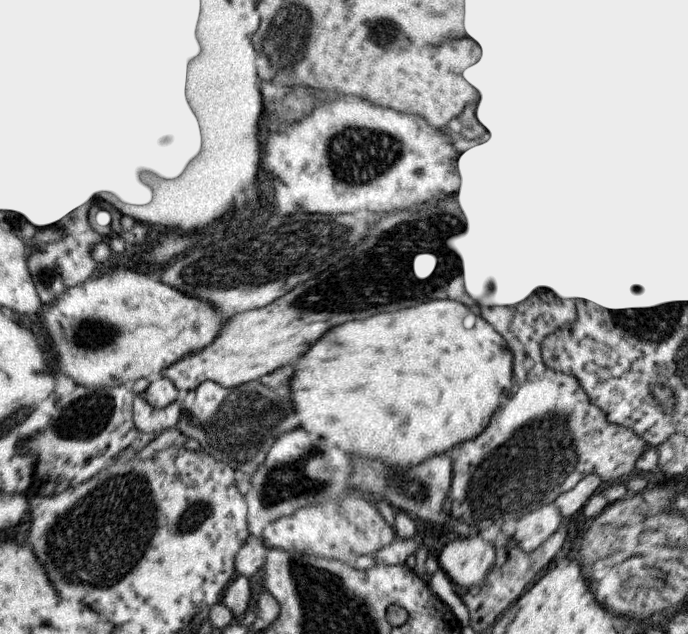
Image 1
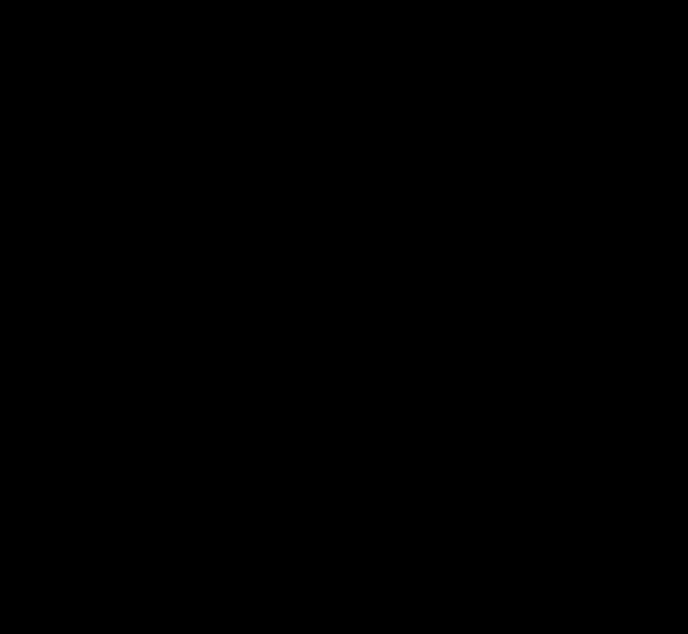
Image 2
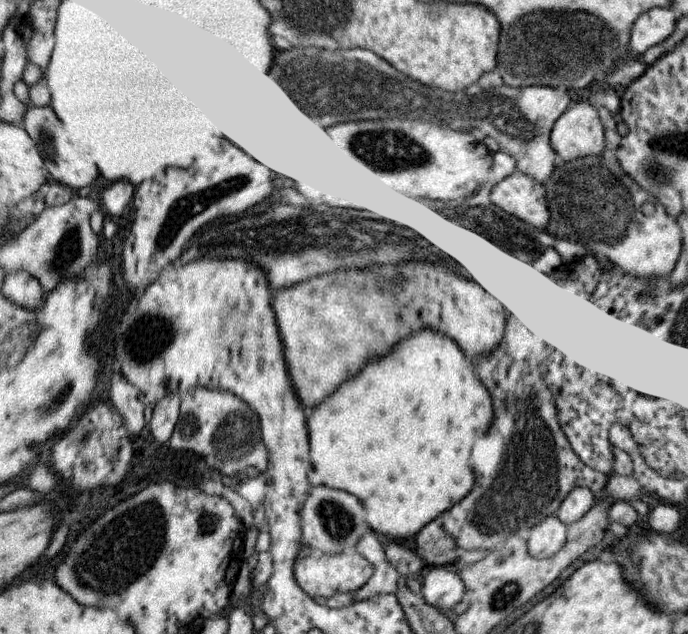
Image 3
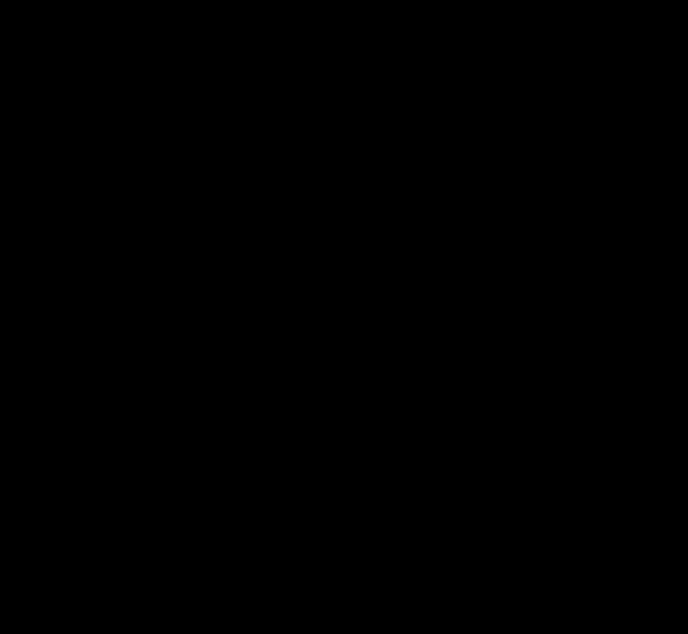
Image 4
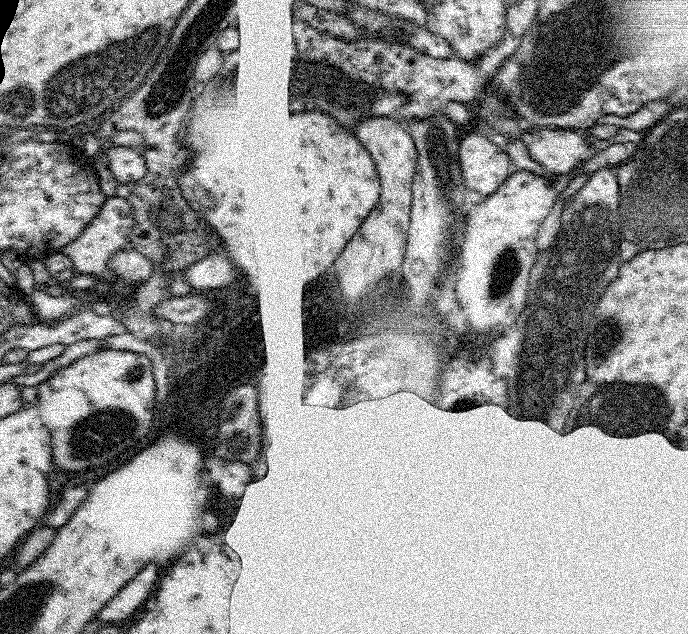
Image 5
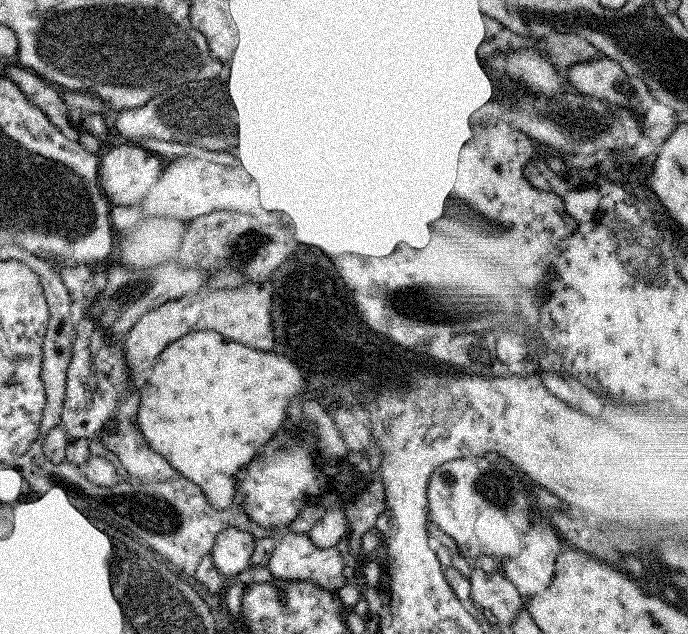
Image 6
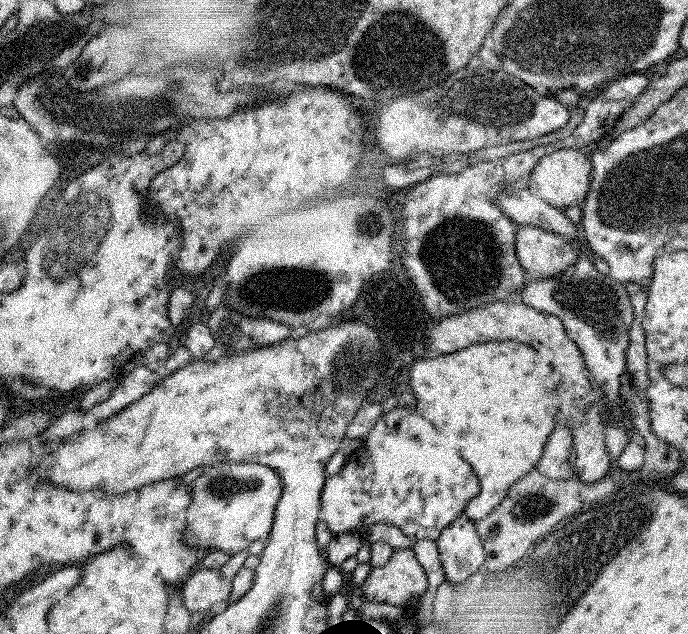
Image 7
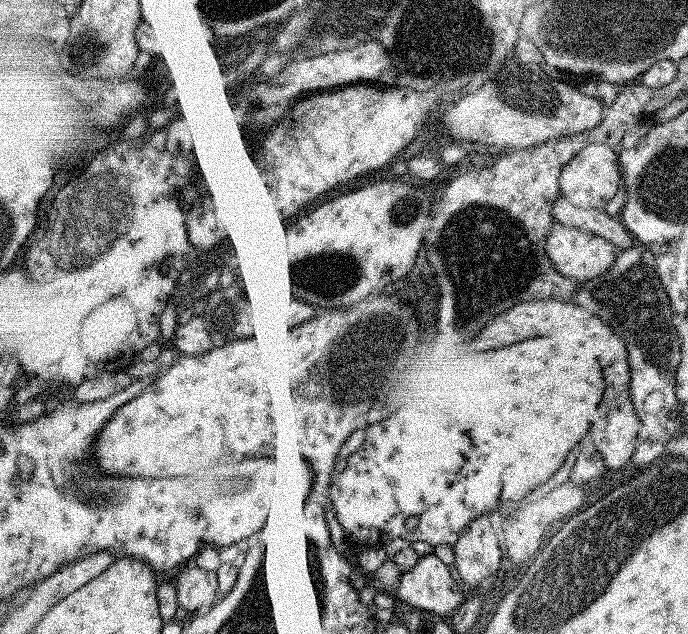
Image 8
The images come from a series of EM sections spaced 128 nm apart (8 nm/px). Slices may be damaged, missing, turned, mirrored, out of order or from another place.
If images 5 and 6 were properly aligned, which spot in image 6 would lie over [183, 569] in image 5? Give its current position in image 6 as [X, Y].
[610, 387]

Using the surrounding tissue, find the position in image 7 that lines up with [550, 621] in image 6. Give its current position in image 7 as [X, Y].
[130, 618]

